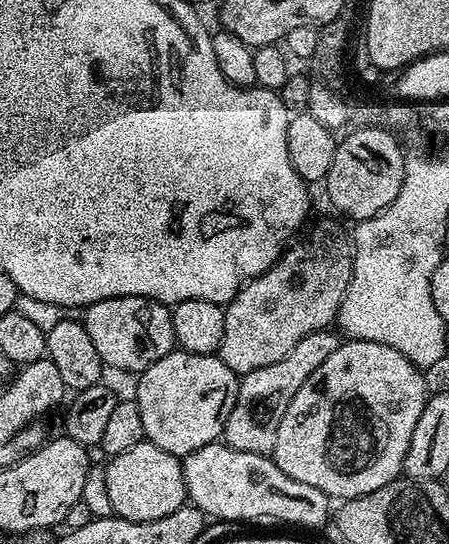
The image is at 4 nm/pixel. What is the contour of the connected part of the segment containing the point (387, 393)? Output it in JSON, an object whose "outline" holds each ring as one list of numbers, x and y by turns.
{"outline":[[342,340,341,345,315,371,311,371,307,383,295,391,295,399,287,403,283,419,279,419,279,435,275,435,272,451,273,462,307,487,323,491,331,499,362,497,387,487,402,476,405,456,411,447,411,434,415,423,423,415,427,392,425,377,420,368,407,359,395,347,370,341]]}

